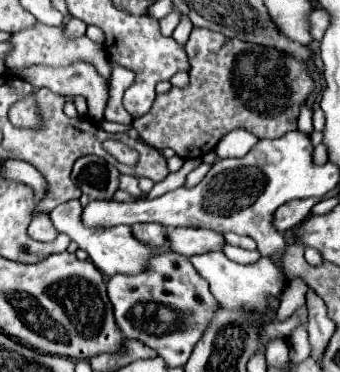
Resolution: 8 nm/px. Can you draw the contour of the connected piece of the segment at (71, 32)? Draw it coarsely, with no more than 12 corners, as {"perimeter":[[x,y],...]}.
{"perimeter":[[68,18],[66,34],[84,36],[86,24],[78,18]]}

